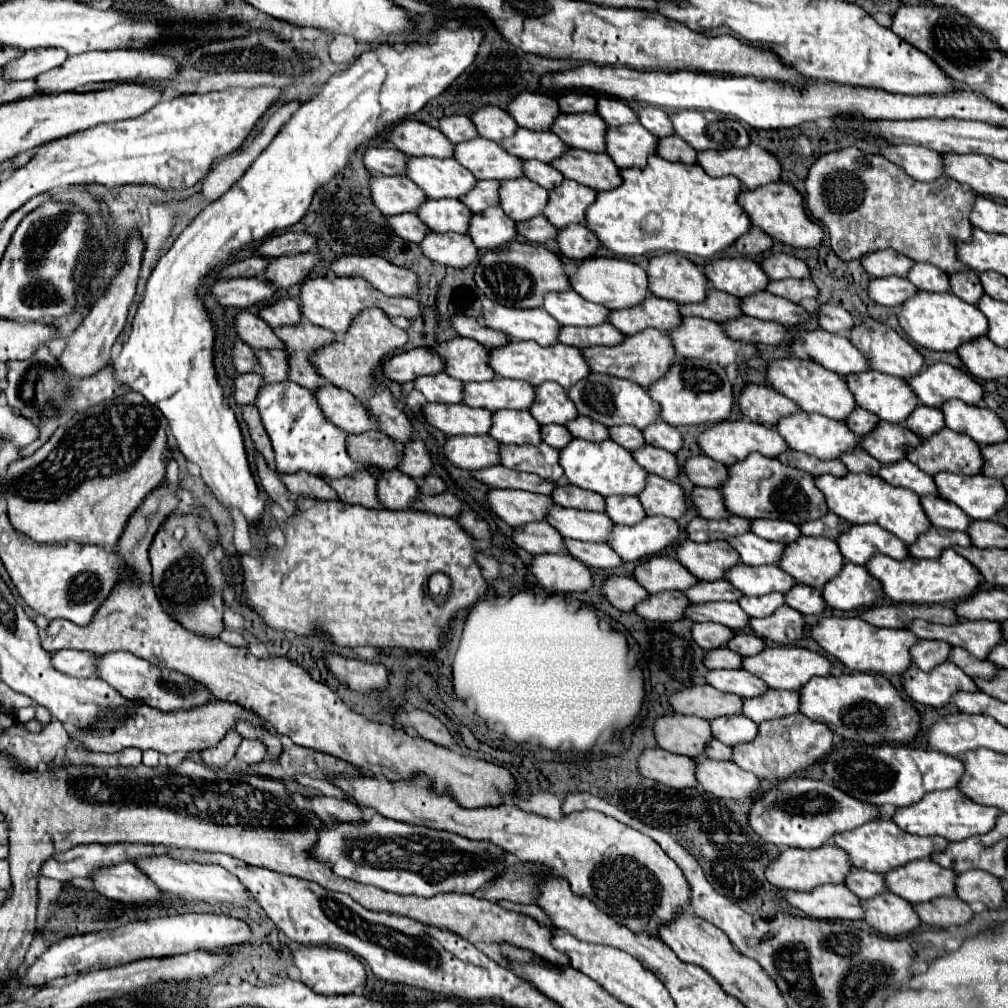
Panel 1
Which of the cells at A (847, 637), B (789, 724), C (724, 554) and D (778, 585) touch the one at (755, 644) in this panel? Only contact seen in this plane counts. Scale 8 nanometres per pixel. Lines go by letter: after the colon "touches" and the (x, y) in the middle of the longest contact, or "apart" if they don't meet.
A: apart
B: apart
C: apart
D: apart

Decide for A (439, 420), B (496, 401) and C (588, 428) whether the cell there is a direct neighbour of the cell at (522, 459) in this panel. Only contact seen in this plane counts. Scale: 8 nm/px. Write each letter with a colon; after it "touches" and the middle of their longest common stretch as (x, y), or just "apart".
A: apart
B: apart
C: apart

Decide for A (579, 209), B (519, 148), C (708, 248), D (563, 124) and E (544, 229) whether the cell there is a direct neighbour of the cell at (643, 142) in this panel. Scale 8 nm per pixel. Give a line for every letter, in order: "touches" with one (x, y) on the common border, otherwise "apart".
A: apart
B: apart
C: touches (640, 167)
D: touches (605, 140)
E: apart

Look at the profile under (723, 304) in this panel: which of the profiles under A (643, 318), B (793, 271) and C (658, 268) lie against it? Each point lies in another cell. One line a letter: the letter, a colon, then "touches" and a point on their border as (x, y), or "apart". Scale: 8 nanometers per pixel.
A: touches (681, 312)
B: apart
C: touches (700, 301)

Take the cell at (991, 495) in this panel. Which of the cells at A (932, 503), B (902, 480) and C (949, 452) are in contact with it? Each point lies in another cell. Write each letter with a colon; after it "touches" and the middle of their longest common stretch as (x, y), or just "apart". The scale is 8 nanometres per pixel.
A: touches (956, 505)
B: touches (935, 486)
C: touches (957, 473)

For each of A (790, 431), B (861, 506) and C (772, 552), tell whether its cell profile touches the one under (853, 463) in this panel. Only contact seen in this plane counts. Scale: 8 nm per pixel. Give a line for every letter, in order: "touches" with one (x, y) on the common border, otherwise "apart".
A: touches (849, 452)
B: touches (863, 473)
C: apart

